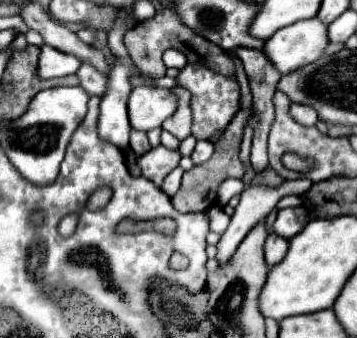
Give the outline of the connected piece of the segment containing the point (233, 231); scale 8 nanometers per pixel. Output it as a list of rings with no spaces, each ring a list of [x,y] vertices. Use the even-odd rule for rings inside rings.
[[[284,180],[280,186],[264,186],[264,184],[250,184],[240,194],[240,204],[236,206],[236,212],[230,220],[228,230],[222,234],[222,240],[218,242],[218,262],[226,262],[238,244],[244,240],[244,236],[262,222],[280,202],[280,198],[290,194],[304,194],[312,186],[310,180]]]

